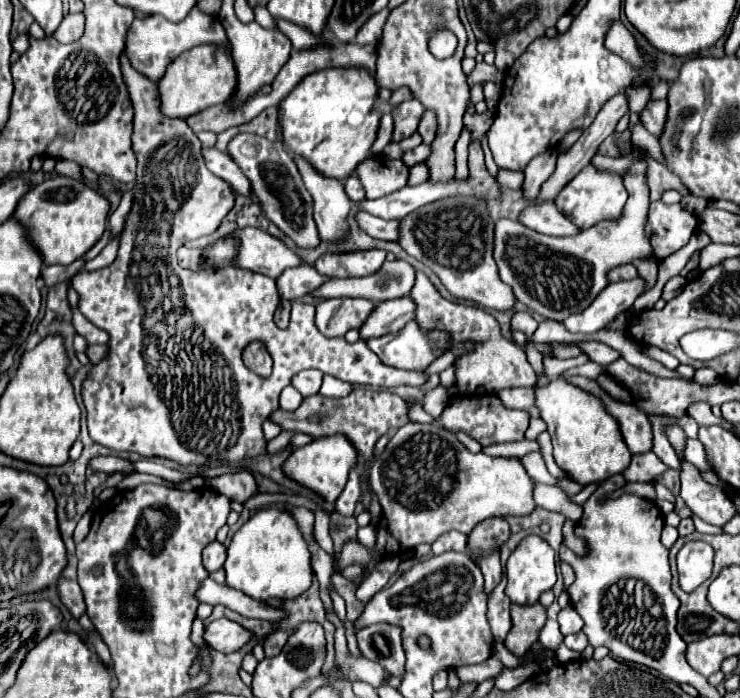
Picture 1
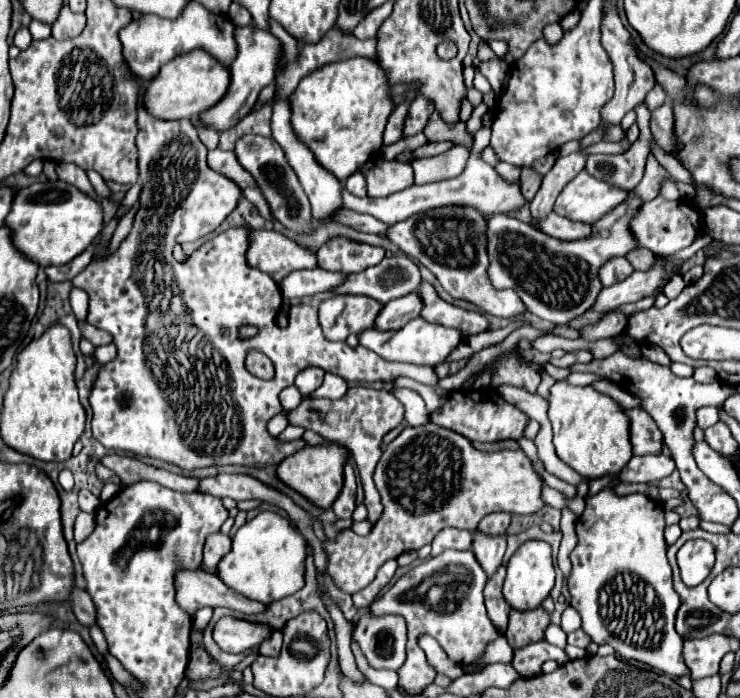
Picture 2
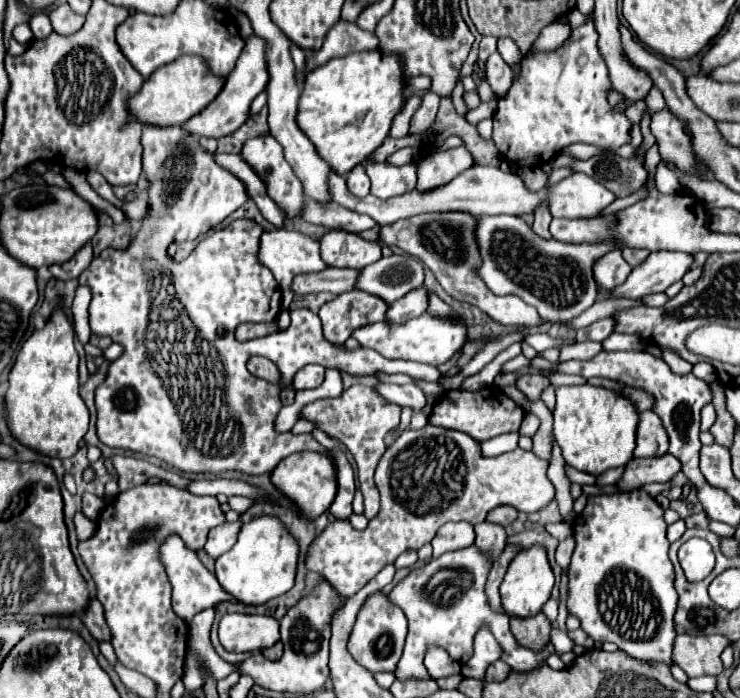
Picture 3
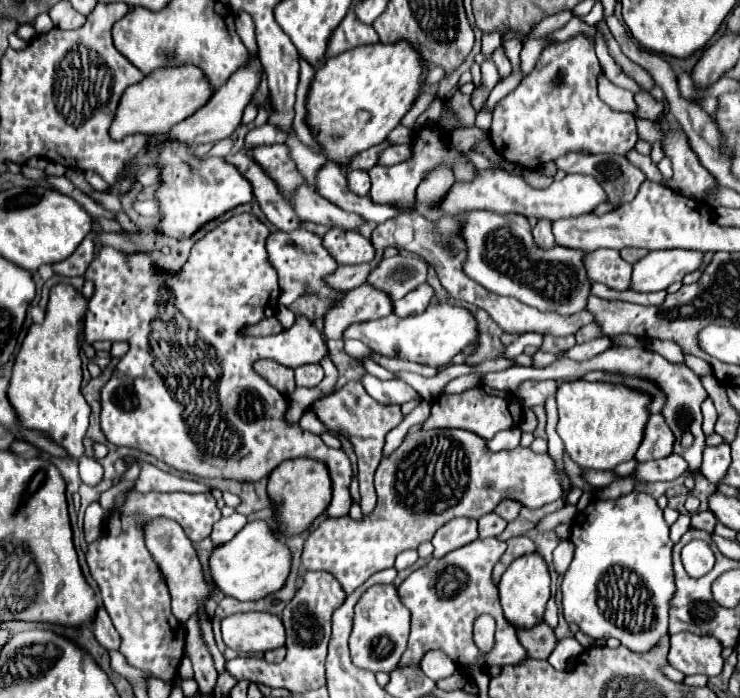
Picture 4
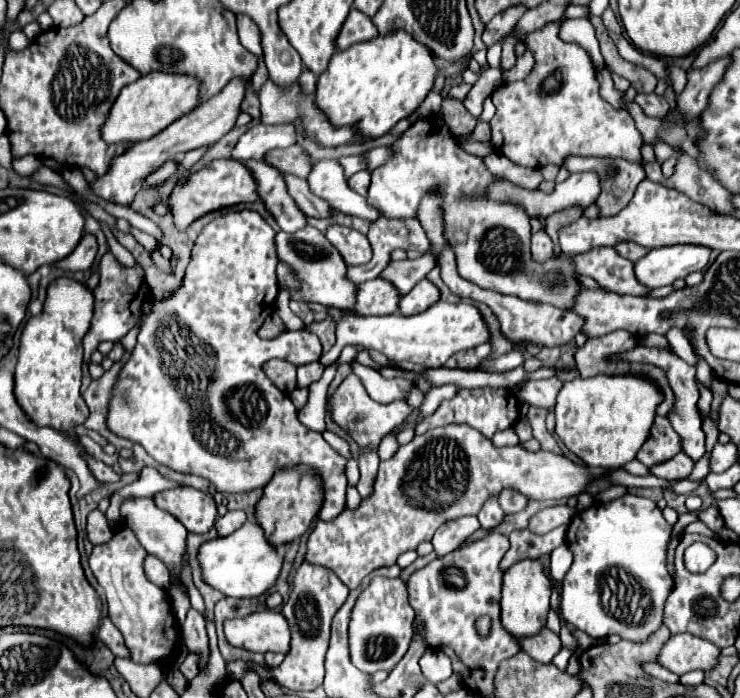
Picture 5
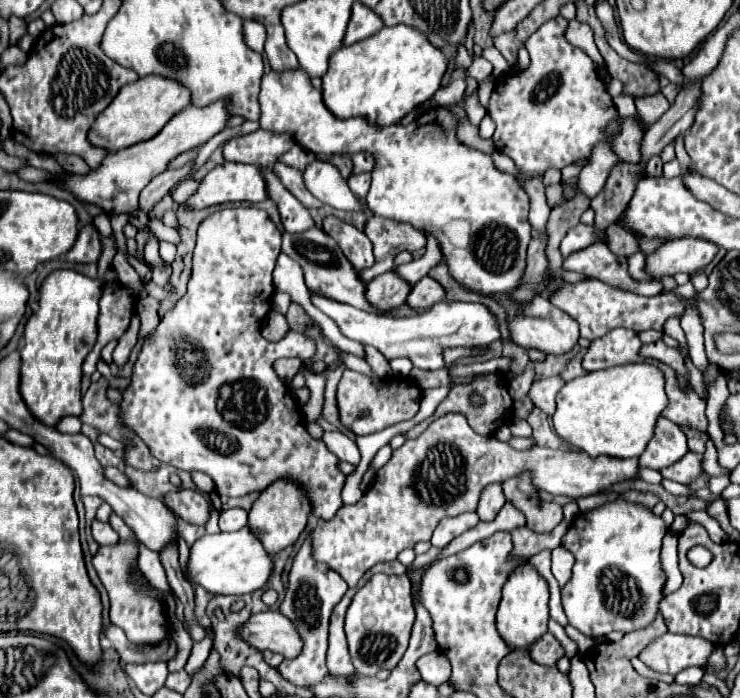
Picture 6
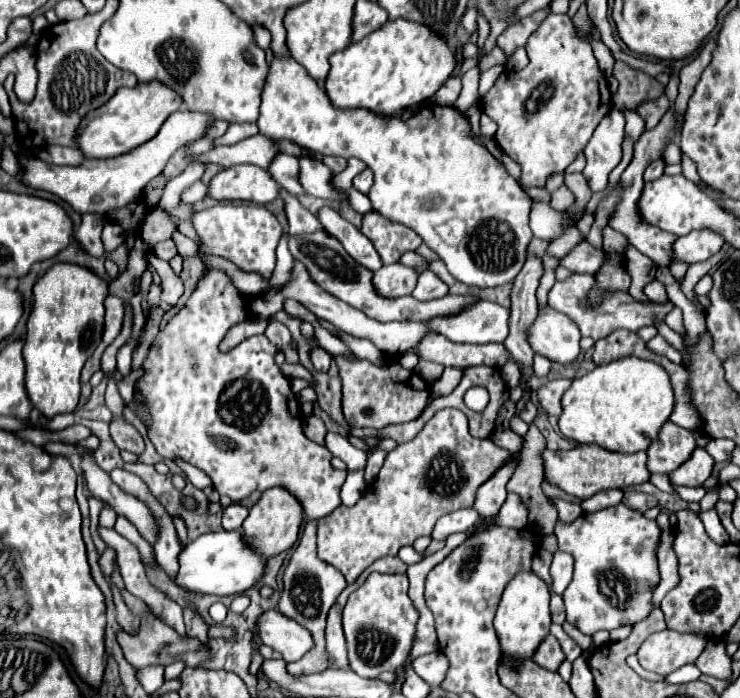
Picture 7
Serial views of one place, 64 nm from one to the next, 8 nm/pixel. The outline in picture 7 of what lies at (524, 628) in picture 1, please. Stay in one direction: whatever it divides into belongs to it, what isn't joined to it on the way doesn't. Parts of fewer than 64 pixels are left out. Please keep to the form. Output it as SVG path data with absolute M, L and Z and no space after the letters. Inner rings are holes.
M552 634L542 640L542 644L538 646L538 650L536 650L534 656L532 656L532 660L534 660L536 664L540 664L540 666L544 666L544 668L548 668L548 670L558 670L558 666L562 664L564 658L566 658L566 656L564 656L562 648L560 648L558 640L556 640Z

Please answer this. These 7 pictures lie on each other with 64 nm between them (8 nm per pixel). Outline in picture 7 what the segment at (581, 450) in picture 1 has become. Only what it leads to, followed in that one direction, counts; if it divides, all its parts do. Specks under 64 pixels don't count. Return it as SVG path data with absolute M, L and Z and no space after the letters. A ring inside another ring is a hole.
M630 356L630 358L622 358L616 362L598 366L592 372L584 374L582 378L574 378L570 388L562 396L562 414L558 418L558 428L562 436L578 444L596 444L610 452L634 454L634 452L646 450L650 440L658 436L672 408L674 408L674 394L672 394L672 386L666 370L656 362Z

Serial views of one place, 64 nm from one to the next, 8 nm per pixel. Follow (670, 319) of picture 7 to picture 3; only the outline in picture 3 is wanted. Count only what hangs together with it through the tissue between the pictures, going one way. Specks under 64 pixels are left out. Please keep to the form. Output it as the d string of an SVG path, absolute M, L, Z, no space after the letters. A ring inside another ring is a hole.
M708 362L696 364L694 370L692 370L692 374L694 374L696 378L700 378L700 380L706 380L706 382L714 382L714 380L716 380L716 372L714 372L712 364L708 364Z

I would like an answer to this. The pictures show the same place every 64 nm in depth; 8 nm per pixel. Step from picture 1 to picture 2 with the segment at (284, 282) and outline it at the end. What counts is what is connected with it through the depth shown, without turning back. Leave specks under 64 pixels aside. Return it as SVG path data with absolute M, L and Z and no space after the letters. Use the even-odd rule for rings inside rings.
M322 268L296 270L280 282L280 290L282 290L284 298L294 300L294 298L302 298L302 296L312 296L318 292L328 292L336 284L344 282L344 278L346 278L346 274L326 272Z

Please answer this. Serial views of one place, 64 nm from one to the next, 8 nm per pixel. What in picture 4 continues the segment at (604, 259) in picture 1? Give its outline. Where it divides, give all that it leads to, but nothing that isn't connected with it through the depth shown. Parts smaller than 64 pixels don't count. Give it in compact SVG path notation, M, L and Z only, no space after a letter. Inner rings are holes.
M466 212L464 240L468 244L468 260L464 272L500 296L514 296L540 312L558 312L562 316L576 314L586 308L592 282L586 276L584 252L564 248L564 256L554 256L552 250L542 250L534 238L526 216L496 214L496 212Z

